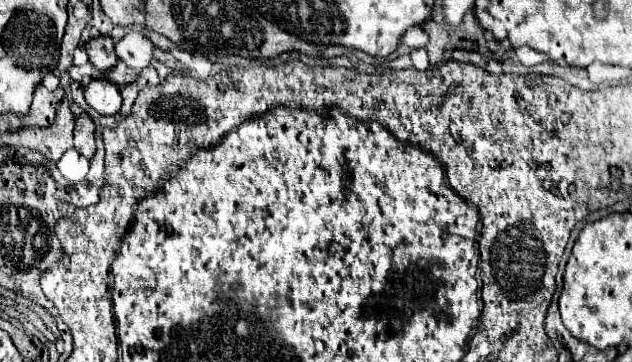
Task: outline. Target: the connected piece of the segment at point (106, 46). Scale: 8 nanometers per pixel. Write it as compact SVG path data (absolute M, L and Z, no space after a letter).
M110 36L92 38L92 40L86 44L86 50L88 50L90 62L92 62L100 72L108 72L108 70L114 68L116 62L118 62L116 52L114 52L114 42L112 42Z

